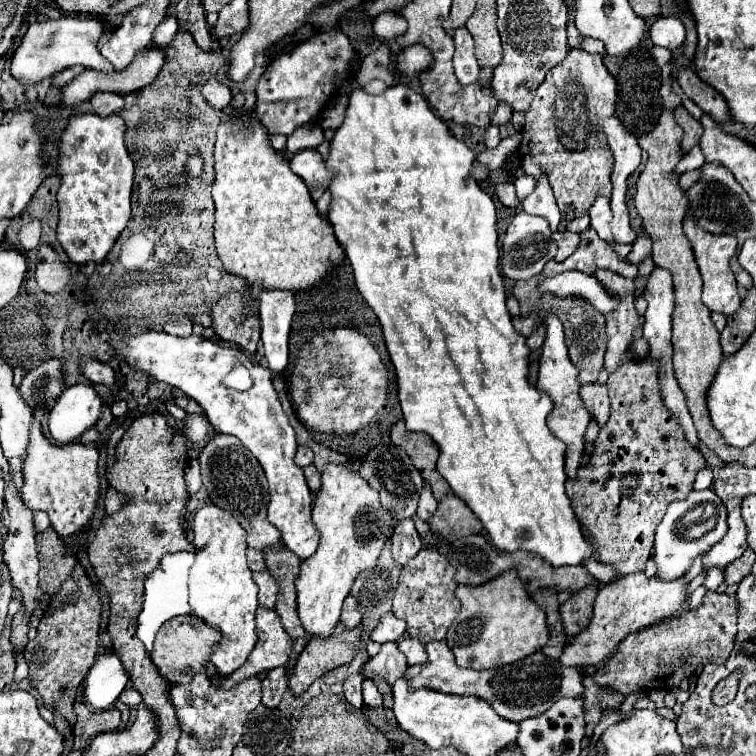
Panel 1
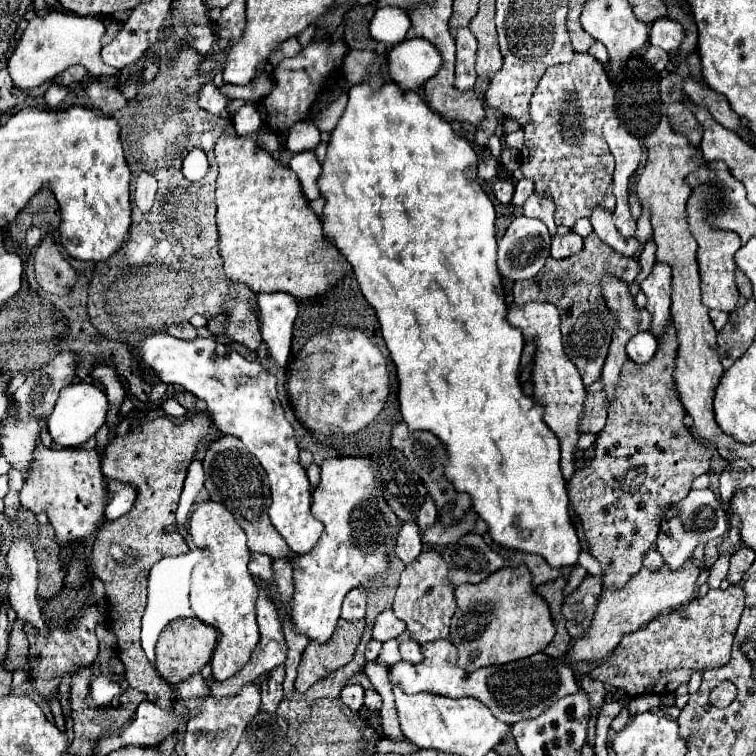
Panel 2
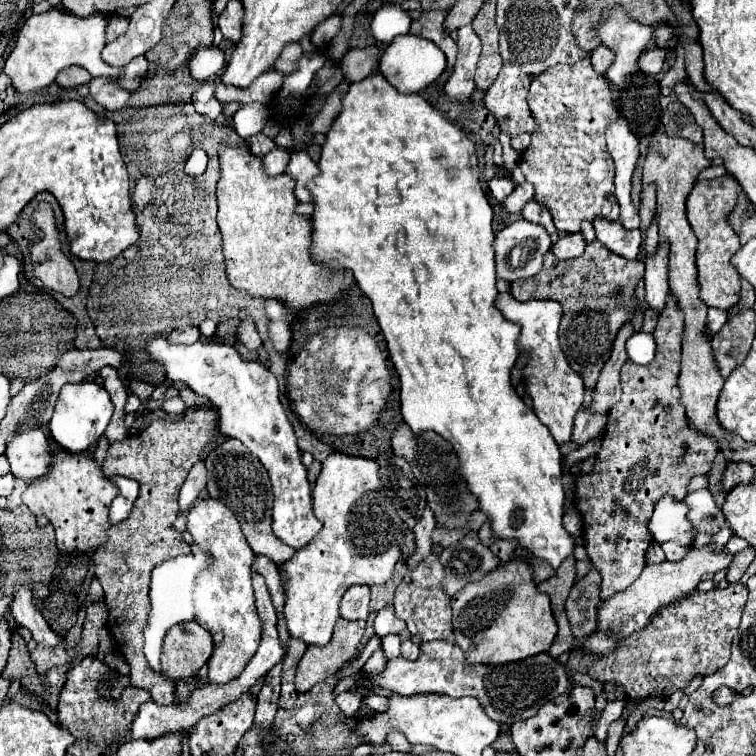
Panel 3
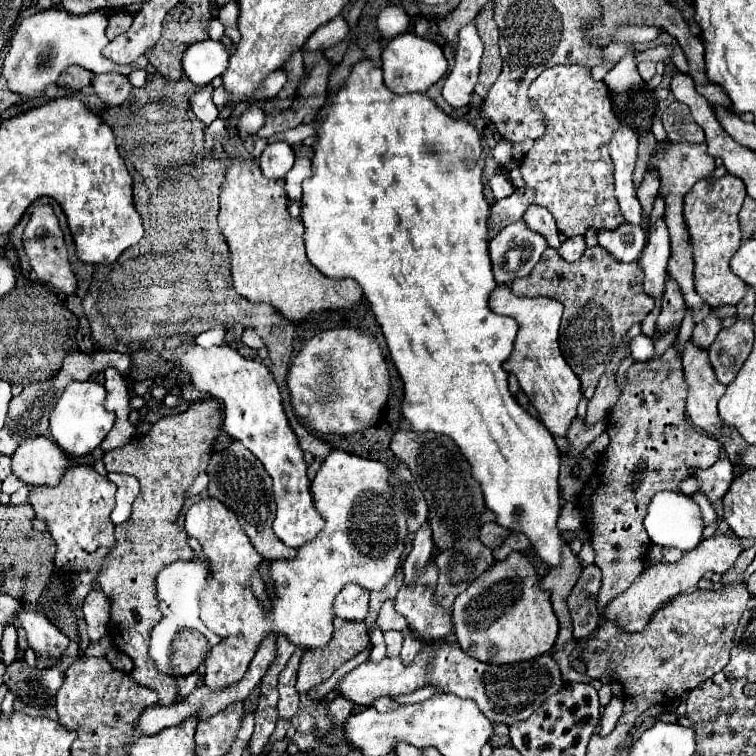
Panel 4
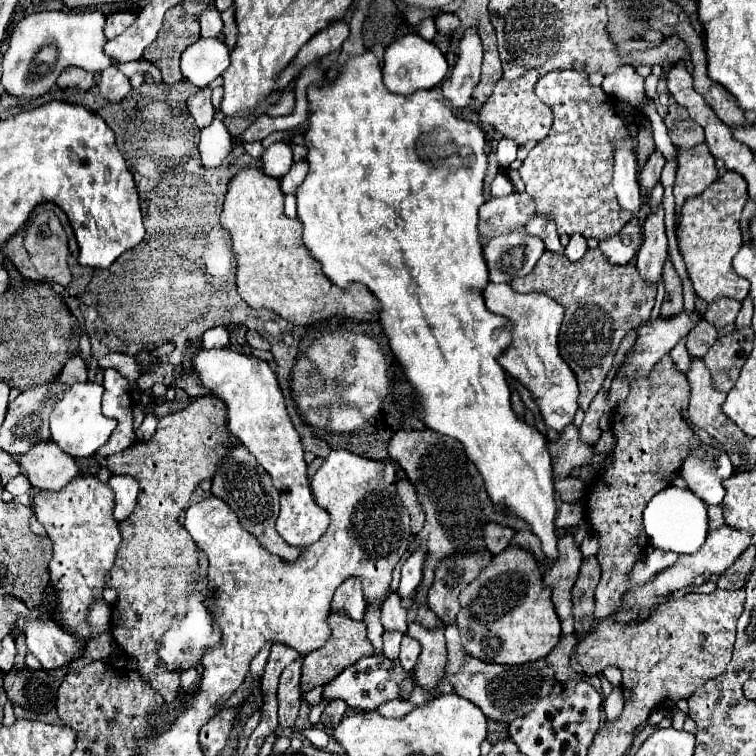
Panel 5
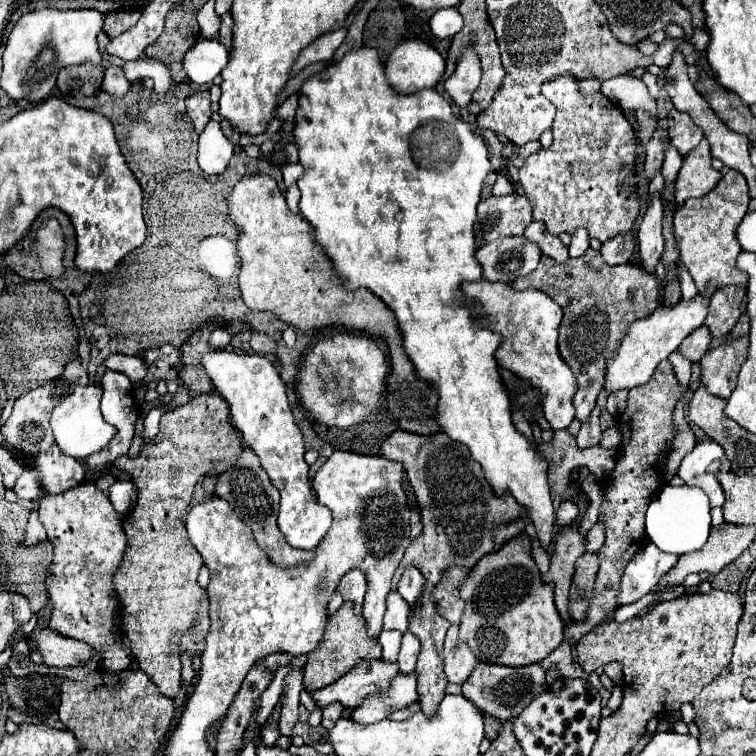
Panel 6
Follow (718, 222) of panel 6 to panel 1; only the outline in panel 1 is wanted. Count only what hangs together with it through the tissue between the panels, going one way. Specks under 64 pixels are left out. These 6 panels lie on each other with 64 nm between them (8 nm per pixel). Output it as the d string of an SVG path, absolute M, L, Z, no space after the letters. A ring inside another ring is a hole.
M688 212L686 222L684 222L684 232L688 236L688 240L694 246L694 254L696 254L696 264L700 268L702 280L704 280L704 292L702 292L702 302L712 310L712 312L720 312L724 316L734 314L740 308L740 294L738 294L738 286L736 286L736 278L730 270L730 260L736 254L738 248L738 240L736 236L728 236L728 234L710 234L704 232L704 228L700 228L694 222L692 212Z

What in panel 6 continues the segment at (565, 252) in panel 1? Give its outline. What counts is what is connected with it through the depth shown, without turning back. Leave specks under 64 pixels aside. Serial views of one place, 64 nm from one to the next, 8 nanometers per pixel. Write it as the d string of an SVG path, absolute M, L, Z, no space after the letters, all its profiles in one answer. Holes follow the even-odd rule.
M578 228L578 230L572 234L572 242L570 242L570 258L582 256L588 248L590 248L588 230L586 230L586 228Z

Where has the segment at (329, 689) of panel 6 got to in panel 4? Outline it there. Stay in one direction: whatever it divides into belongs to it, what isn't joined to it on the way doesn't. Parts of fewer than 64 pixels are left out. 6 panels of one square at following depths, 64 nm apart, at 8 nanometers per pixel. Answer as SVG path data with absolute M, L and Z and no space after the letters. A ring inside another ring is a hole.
M446 642L436 650L422 646L416 660L408 666L404 666L400 658L384 658L380 662L366 660L354 670L350 670L336 684L334 692L352 700L356 706L372 706L382 696L398 698L426 684L440 686L444 692L456 694L460 698L472 698L490 722L504 722L510 726L518 720L528 718L548 696L556 694L562 688L562 676L558 664L550 654L544 654L528 662L500 666L478 662L476 658L464 654L460 646Z

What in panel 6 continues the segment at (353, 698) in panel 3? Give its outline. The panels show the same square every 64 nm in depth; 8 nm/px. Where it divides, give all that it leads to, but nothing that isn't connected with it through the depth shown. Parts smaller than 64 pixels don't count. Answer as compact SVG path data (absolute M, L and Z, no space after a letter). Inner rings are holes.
M330 704L330 706L322 708L322 728L330 730L336 724L336 720L342 716L342 710L344 708L340 704Z

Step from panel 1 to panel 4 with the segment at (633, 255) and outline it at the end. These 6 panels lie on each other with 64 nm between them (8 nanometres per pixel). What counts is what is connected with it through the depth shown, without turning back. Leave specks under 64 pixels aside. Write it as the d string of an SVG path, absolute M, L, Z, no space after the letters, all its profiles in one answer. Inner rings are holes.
M650 166L648 168L648 174L644 174L644 180L642 180L640 188L638 188L638 198L640 198L640 204L642 204L642 216L644 218L648 218L650 210L652 210L652 204L656 200L658 188L660 188L660 180L658 180L656 172Z

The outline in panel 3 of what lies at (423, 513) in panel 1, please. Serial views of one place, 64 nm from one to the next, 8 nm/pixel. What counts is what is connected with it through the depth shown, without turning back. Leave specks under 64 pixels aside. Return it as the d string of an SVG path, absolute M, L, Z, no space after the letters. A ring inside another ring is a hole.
M430 508L424 510L420 522L414 526L414 538L416 538L416 552L406 558L406 566L408 570L416 568L416 564L420 564L428 554L432 554L432 530L436 526L434 514L430 512Z

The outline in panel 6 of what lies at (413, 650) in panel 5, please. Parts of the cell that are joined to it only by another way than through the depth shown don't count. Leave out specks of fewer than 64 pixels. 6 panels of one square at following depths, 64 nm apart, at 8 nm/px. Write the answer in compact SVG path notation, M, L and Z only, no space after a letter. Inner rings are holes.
M406 632L402 638L400 654L398 654L398 668L402 674L414 672L418 652L420 652L420 640L416 636L412 636L412 632Z

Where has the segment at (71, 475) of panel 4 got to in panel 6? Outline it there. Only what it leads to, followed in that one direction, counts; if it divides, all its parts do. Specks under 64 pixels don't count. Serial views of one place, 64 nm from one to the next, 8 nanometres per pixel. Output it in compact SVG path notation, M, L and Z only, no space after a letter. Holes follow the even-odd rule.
M84 482L62 494L46 494L38 502L38 512L48 540L54 546L54 560L46 576L52 604L48 628L62 632L62 636L94 644L102 656L104 670L126 670L130 664L130 644L120 632L122 606L112 584L126 552L122 516L114 510L108 496L92 482Z

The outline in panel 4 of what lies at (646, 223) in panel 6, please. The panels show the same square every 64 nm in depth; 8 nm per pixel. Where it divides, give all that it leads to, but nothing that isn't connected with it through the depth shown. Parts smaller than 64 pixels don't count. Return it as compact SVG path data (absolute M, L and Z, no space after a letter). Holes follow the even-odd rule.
M658 218L654 226L648 228L646 246L638 258L644 274L644 290L652 298L660 298L666 286L666 264L670 258L670 240L664 218Z

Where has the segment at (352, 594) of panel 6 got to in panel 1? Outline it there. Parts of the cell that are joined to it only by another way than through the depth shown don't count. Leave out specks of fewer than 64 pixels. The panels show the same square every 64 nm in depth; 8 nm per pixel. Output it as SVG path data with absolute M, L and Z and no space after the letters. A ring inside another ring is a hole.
M348 596L344 600L344 606L342 606L342 618L340 618L348 628L354 628L356 624L360 624L362 620L362 614L360 614L360 606L358 606L358 600L354 596Z

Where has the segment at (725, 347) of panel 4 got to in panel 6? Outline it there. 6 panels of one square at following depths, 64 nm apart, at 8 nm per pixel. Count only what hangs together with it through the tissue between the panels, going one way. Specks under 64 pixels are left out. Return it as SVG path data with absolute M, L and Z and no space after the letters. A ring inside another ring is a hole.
M748 336L724 342L718 348L708 350L700 360L702 368L700 382L704 384L704 388L718 398L728 398L736 388L738 372L746 360L746 352L748 352Z

